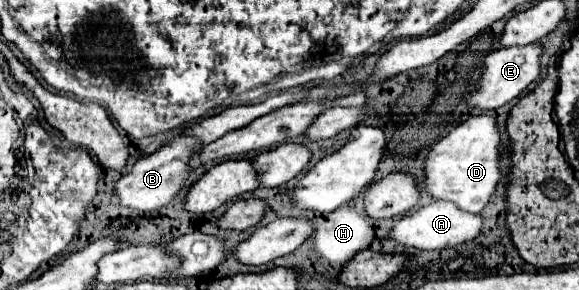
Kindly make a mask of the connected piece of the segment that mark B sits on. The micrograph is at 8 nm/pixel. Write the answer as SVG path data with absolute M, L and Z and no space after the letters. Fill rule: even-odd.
M179 135L173 143L161 147L159 151L139 157L137 163L133 165L133 169L129 173L125 173L115 183L115 191L119 195L121 205L133 207L133 209L139 209L139 211L155 211L159 207L169 205L183 191L185 183L195 173L195 169L189 165L189 161L191 161L193 155L199 155L199 151L203 147L205 147L205 143L201 143L197 137Z

